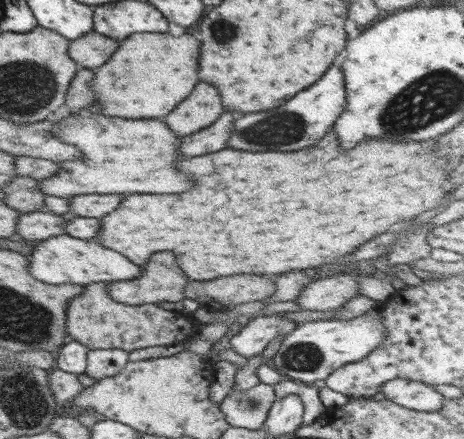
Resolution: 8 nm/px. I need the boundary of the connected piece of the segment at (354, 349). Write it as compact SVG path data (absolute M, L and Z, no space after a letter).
M380 301L374 302L369 311L350 320L328 319L296 324L296 328L281 340L278 350L271 356L272 368L292 381L314 384L316 380L325 380L337 368L366 358L386 335L379 312L381 304Z

